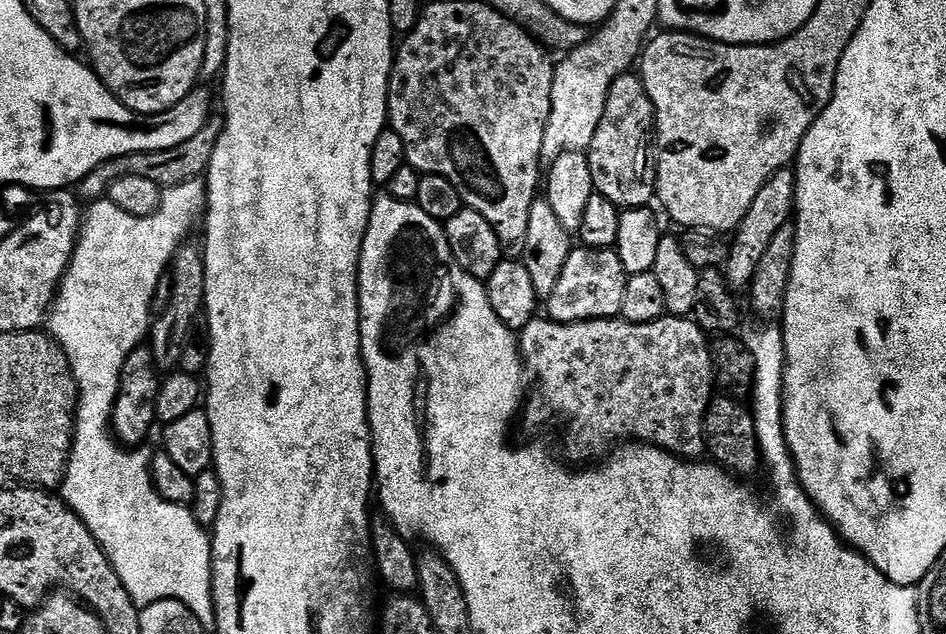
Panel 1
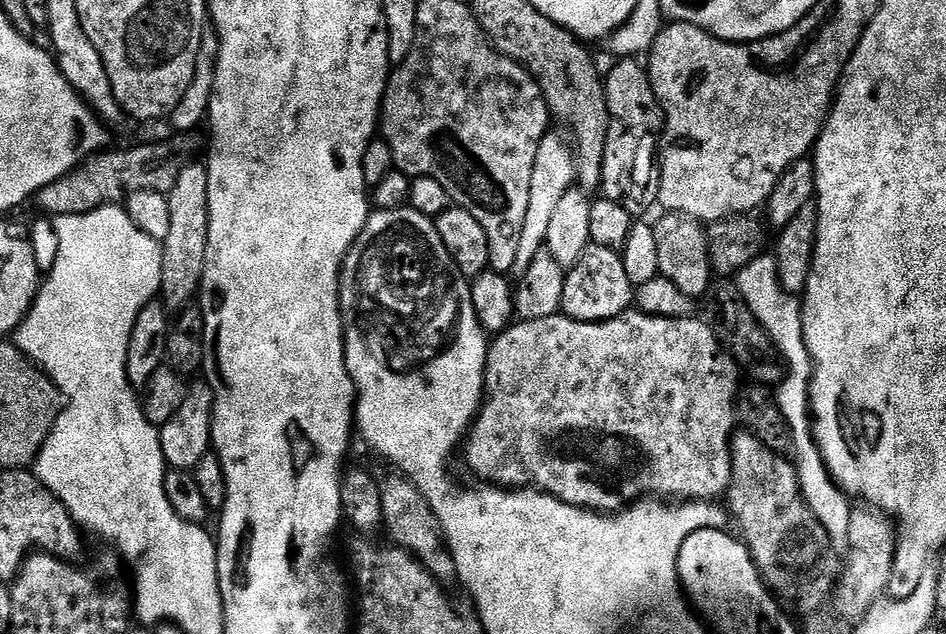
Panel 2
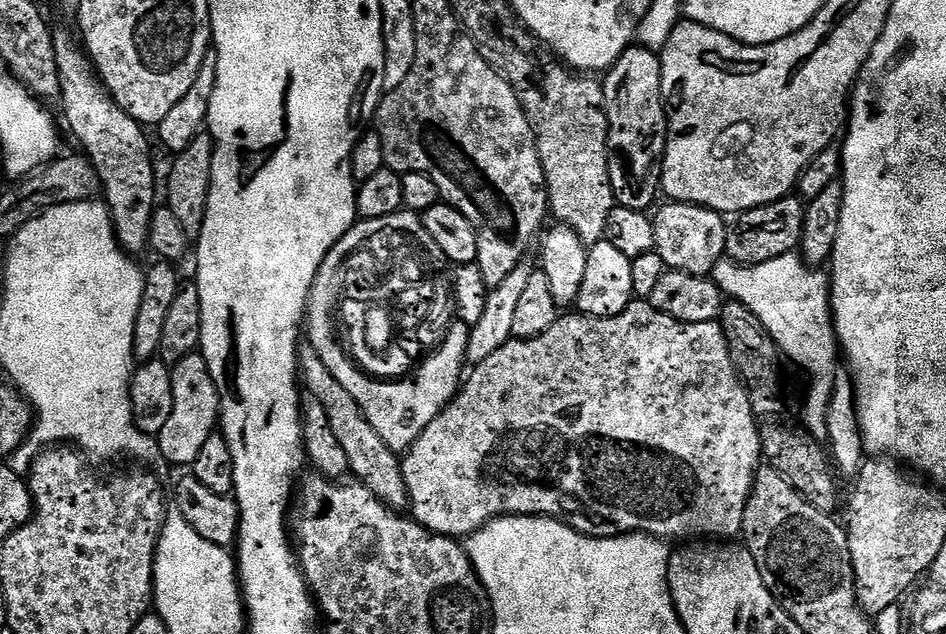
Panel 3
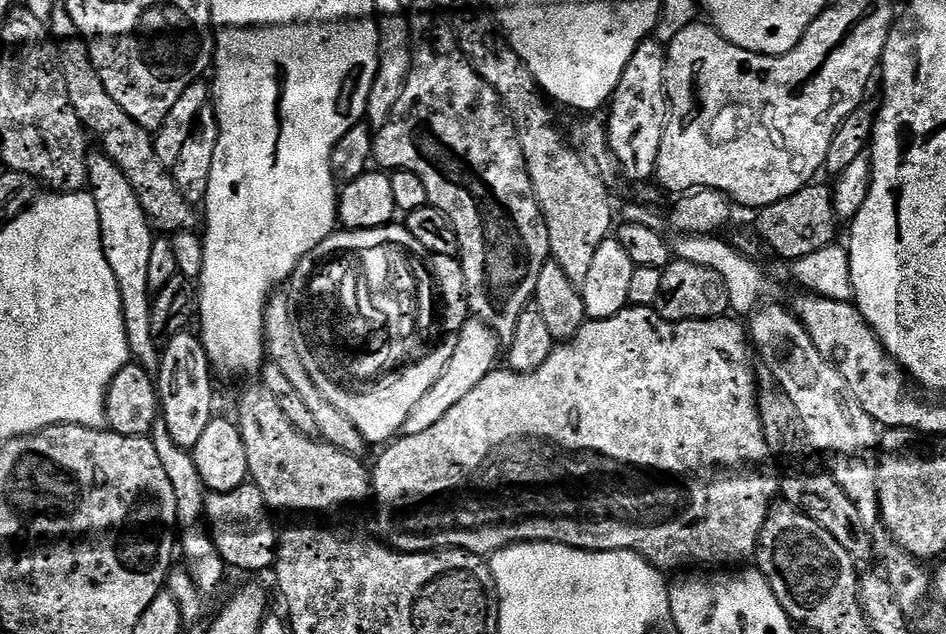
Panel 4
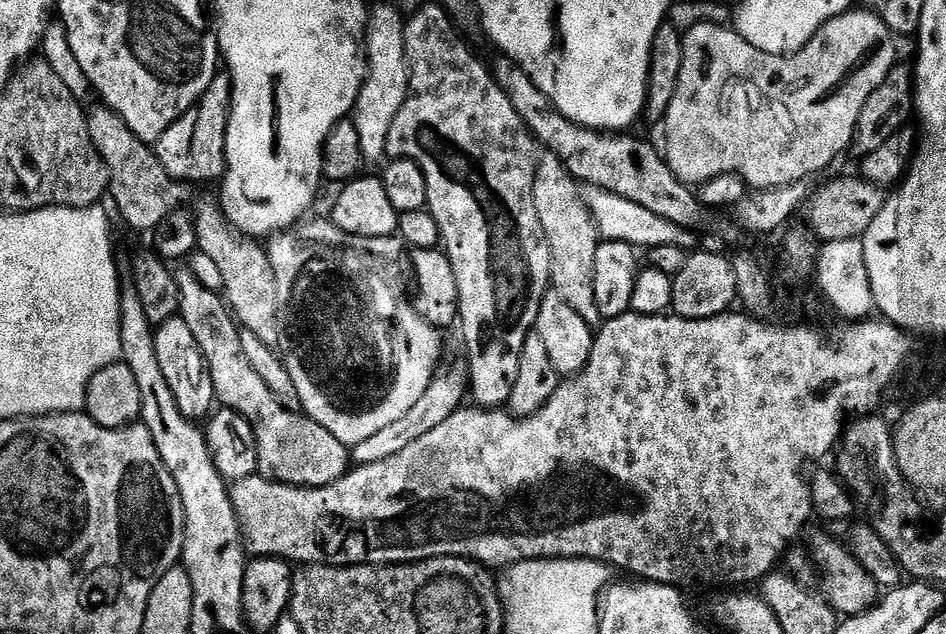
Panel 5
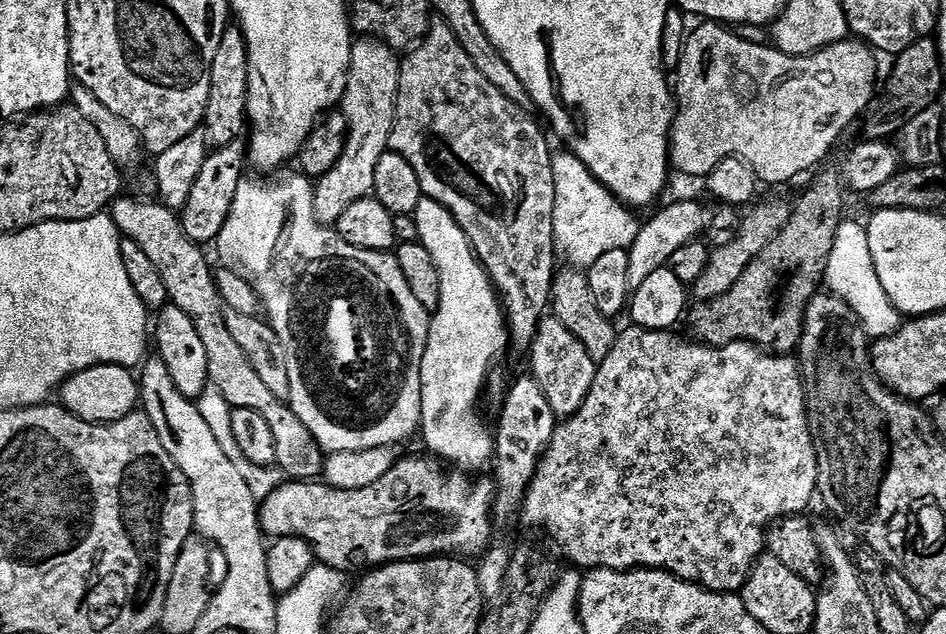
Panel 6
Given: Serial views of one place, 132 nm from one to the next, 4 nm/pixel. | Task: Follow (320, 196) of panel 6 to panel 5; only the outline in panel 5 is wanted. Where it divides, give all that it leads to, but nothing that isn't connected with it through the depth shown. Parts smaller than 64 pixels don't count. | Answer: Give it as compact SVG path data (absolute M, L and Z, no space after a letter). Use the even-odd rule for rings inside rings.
M372 4L368 9L368 22L364 30L364 46L368 50L368 77L364 80L362 90L356 99L356 106L350 113L352 119L358 126L358 138L362 142L362 154L364 160L383 161L386 156L386 138L390 138L390 126L394 126L394 118L398 110L408 97L408 55L406 54L406 34L404 26L406 23L405 13L400 13L392 4Z

